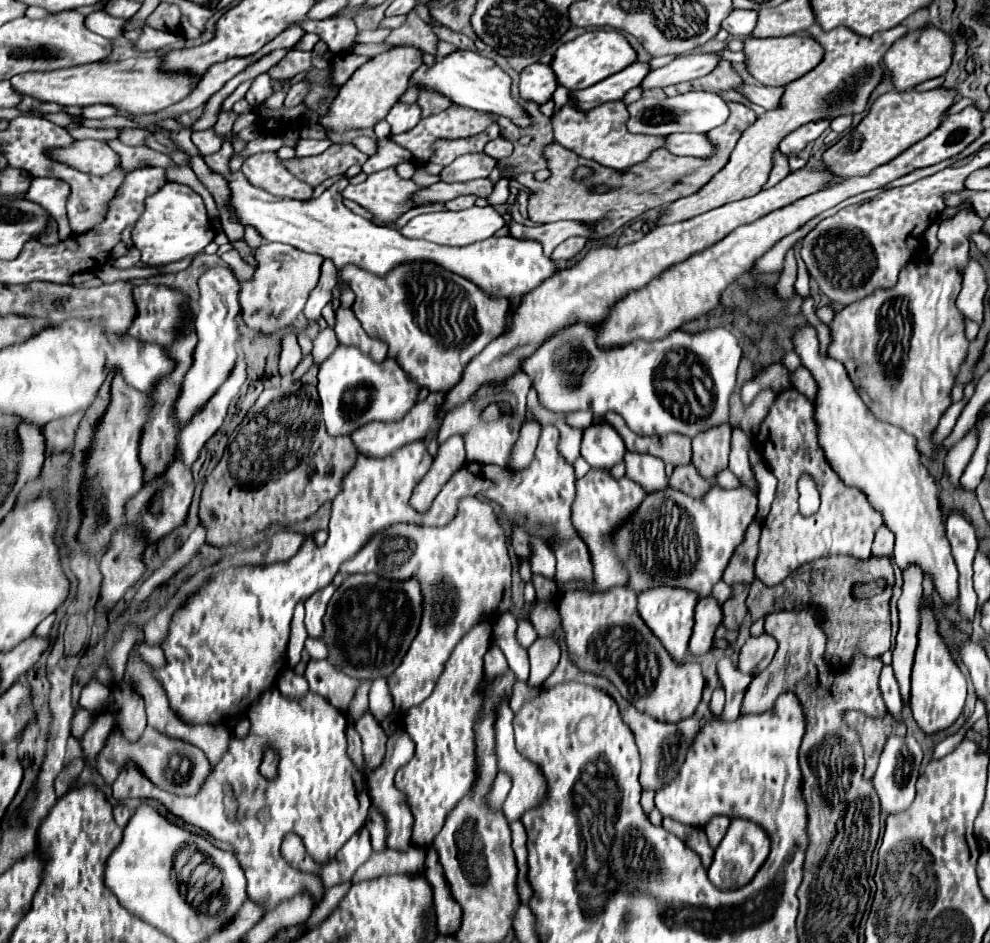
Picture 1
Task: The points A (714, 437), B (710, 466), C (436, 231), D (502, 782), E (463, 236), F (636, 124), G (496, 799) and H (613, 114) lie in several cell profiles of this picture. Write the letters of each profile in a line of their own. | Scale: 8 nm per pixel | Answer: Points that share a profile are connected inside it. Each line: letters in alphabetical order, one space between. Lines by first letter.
A B
C E
D G
F
H

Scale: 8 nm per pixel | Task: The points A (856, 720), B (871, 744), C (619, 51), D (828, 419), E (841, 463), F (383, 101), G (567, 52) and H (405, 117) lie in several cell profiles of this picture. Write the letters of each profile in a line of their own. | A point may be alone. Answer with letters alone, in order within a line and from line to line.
A B
C G
D E
F
H

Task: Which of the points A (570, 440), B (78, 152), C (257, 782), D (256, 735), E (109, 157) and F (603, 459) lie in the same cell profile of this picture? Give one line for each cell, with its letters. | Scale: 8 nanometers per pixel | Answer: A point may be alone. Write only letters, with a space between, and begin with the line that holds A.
A
B E
C D
F

